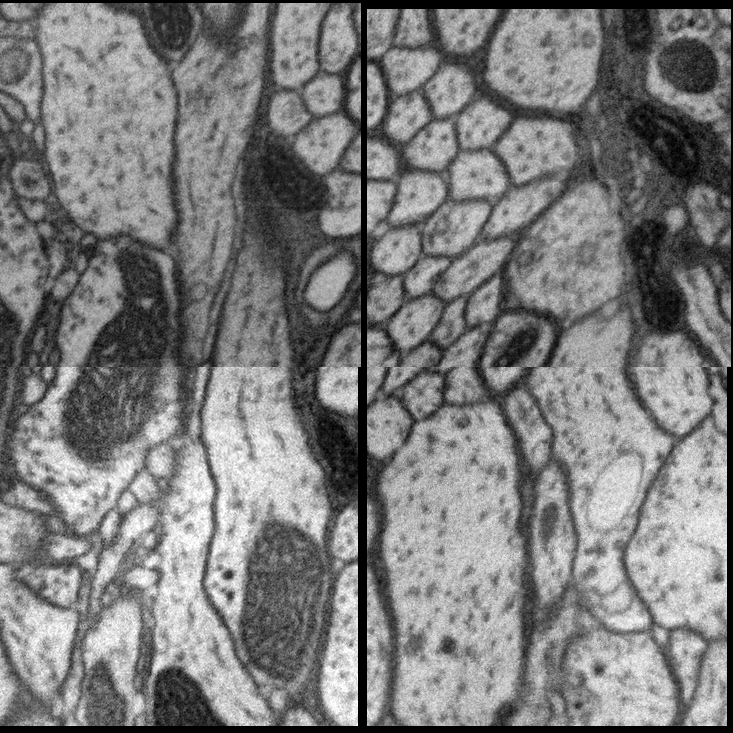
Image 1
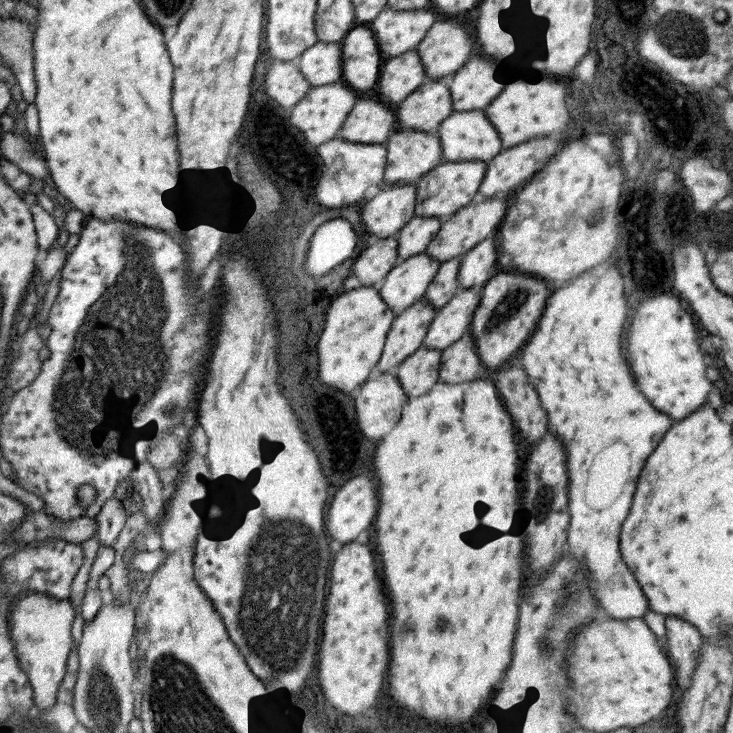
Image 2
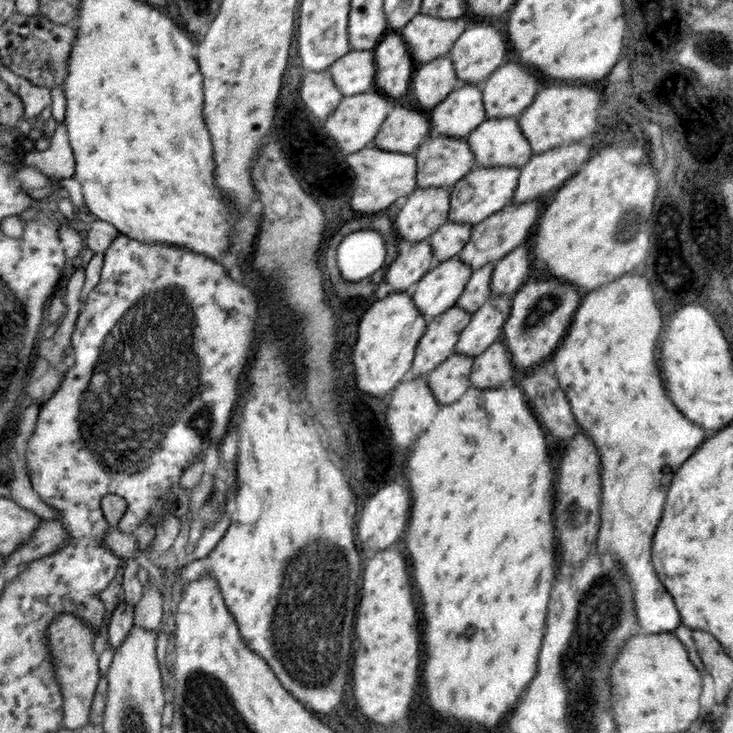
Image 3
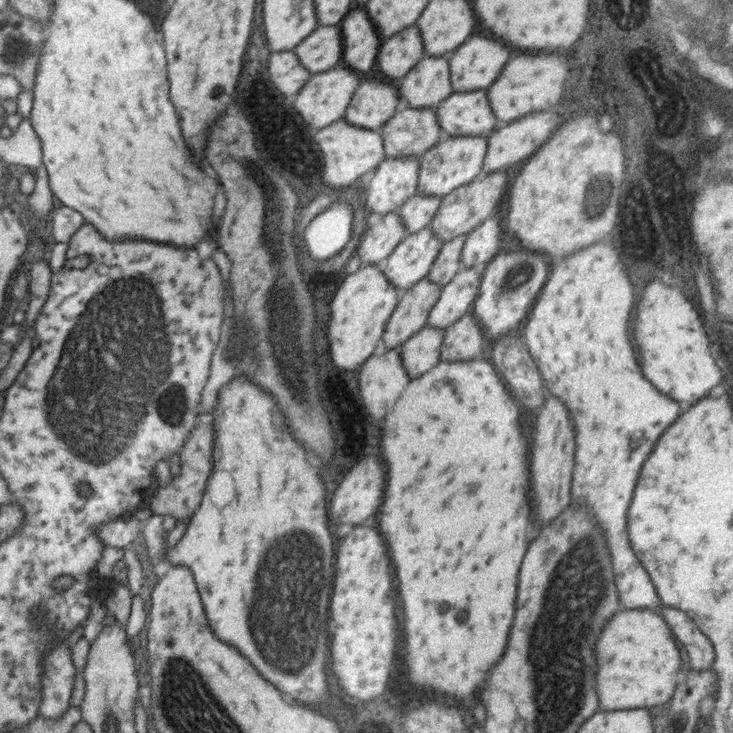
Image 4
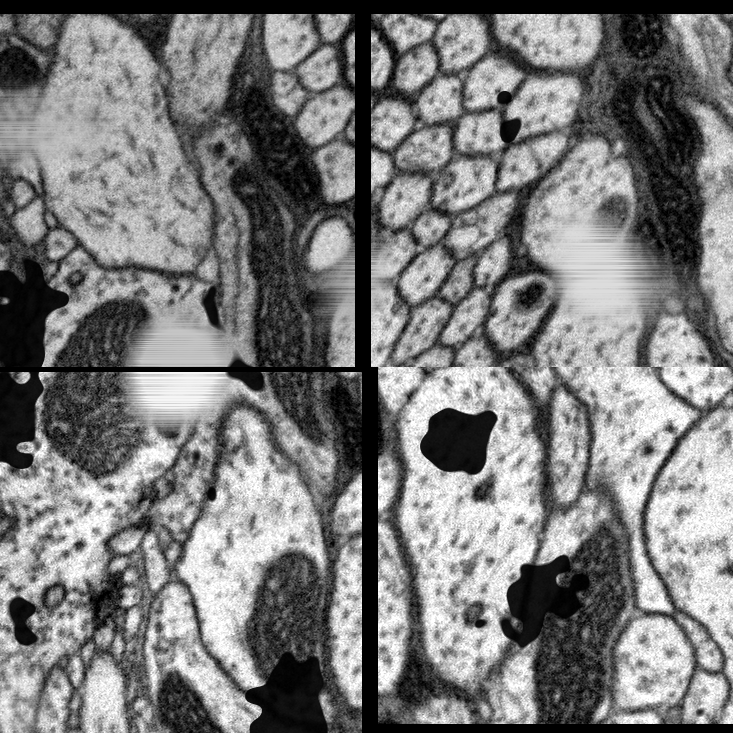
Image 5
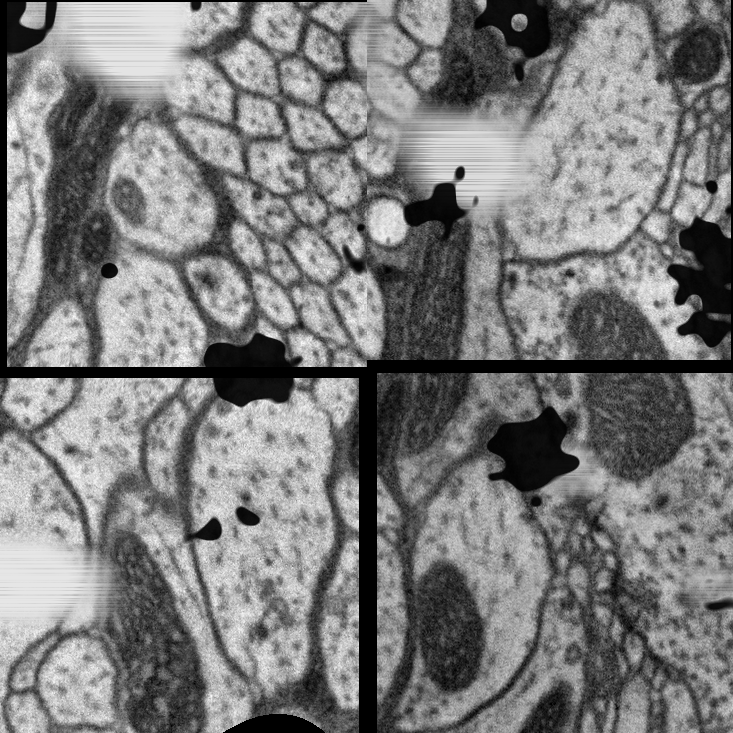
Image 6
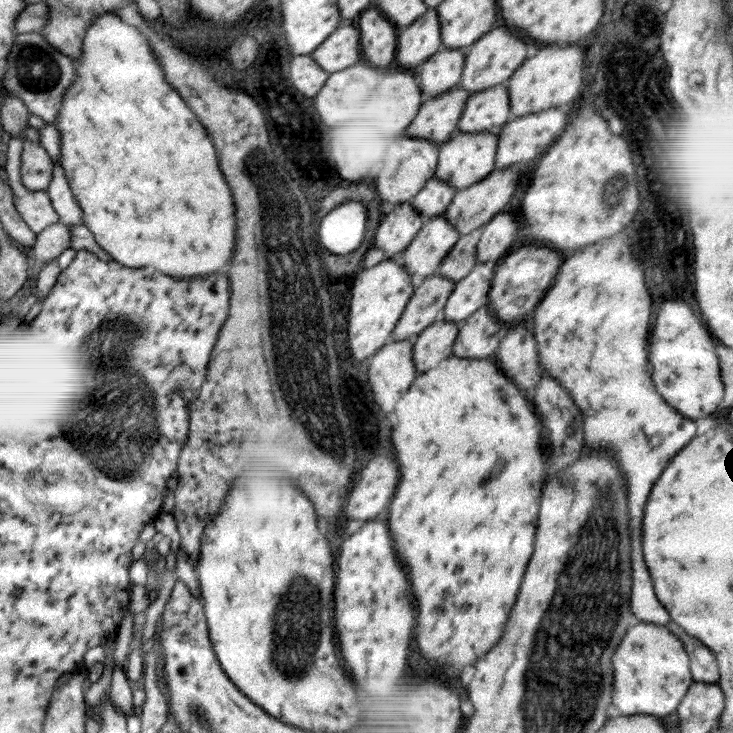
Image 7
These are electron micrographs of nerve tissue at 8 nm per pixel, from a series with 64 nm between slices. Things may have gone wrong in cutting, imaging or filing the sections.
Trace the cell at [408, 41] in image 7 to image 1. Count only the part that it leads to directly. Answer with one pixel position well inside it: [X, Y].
[407, 114]

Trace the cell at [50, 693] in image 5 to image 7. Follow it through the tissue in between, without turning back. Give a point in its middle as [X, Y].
[63, 726]

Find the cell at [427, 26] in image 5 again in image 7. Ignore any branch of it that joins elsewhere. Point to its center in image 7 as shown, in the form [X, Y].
[401, 5]

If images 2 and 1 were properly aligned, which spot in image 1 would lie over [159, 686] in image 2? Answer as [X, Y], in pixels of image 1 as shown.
[164, 704]

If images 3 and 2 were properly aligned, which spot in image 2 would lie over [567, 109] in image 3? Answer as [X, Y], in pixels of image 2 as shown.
[538, 97]

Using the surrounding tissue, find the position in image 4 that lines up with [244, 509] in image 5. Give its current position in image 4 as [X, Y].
[248, 497]

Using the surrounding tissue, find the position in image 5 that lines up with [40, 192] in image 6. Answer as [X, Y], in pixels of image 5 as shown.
[703, 204]

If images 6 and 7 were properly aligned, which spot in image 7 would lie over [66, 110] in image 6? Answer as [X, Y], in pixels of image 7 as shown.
[673, 109]

